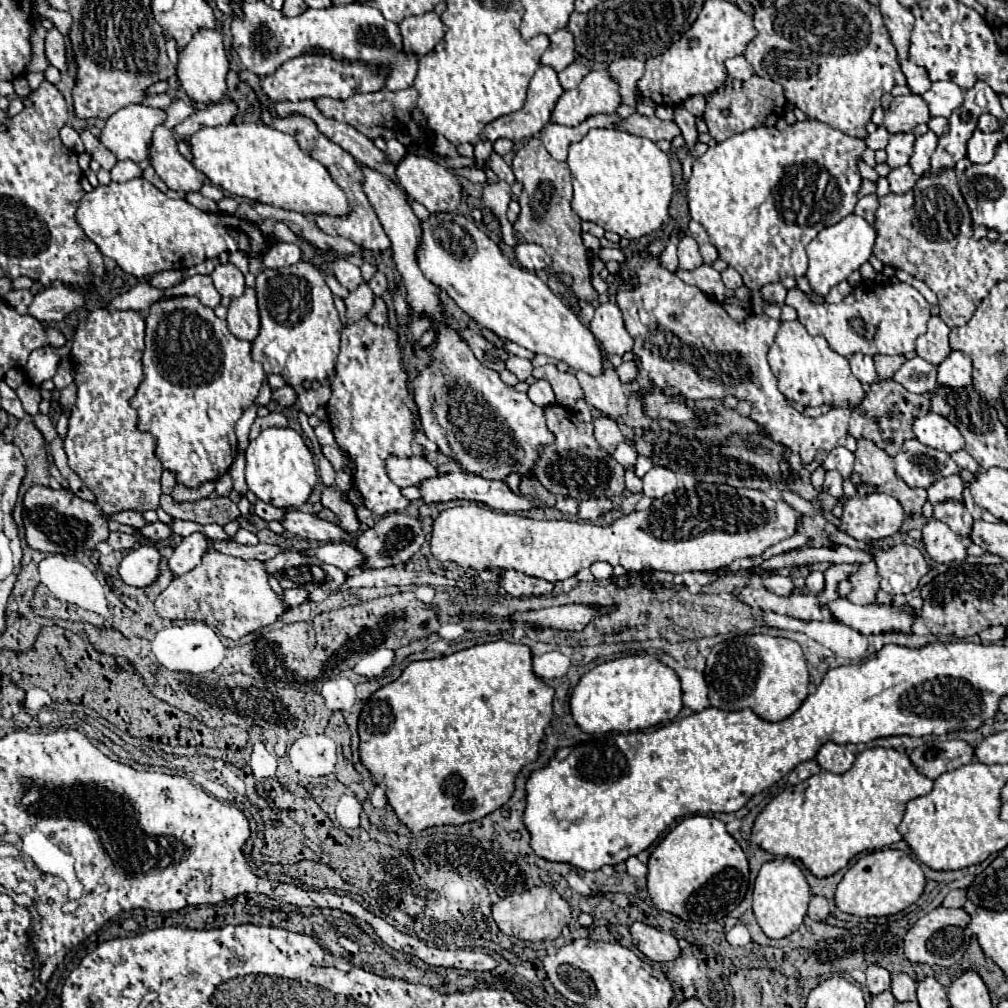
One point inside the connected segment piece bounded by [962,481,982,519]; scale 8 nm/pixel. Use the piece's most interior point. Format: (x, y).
(968, 501)

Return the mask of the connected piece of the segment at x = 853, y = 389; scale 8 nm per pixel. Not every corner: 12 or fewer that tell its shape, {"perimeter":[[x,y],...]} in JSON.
{"perimeter":[[784,321],[768,351],[778,389],[804,407],[864,397],[848,359]]}

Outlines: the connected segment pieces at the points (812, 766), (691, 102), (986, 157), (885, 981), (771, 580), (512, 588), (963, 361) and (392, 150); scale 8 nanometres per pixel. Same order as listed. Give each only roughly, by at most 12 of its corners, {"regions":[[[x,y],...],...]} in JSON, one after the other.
{"regions":[[[814,759],[796,767],[800,781],[820,773]],[[702,95],[688,97],[682,105],[694,117],[702,117],[706,101]],[[974,131],[966,157],[972,163],[990,163],[1004,131]],[[868,965],[866,987],[870,995],[890,989],[890,973]],[[768,575],[762,581],[776,595],[790,595],[794,591],[790,577]],[[502,571],[500,587],[512,597],[544,595],[550,581]],[[950,351],[938,365],[940,387],[970,387],[972,361]],[[398,139],[388,141],[386,155],[392,161],[406,157],[406,147]]]}

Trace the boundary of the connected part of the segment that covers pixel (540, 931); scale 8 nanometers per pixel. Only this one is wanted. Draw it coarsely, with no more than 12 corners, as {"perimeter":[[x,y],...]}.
{"perimeter":[[540,885],[492,905],[500,931],[524,941],[556,939],[568,901]]}

